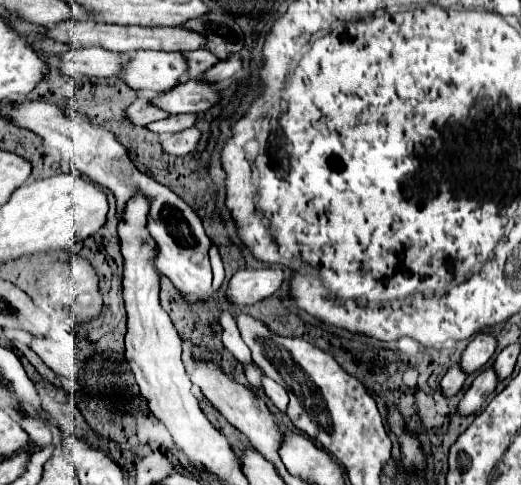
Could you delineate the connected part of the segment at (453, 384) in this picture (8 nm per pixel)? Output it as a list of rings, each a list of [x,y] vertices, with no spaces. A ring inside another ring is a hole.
[[[451,366],[451,368],[447,370],[447,374],[443,376],[443,380],[441,380],[443,396],[445,396],[445,398],[455,396],[455,394],[461,390],[463,382],[465,382],[465,372],[461,372],[459,366]]]

